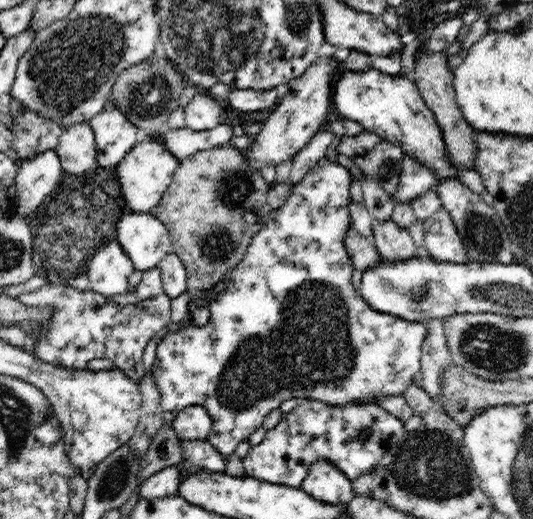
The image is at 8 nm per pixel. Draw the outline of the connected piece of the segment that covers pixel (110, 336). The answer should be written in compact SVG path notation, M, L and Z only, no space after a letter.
M44 284L39 289L16 297L20 303L32 309L51 311L37 329L32 341L34 353L42 360L66 368L86 368L90 359L111 359L134 381L144 375L142 354L146 344L154 335L170 323L172 299L166 294L158 294L150 299L139 300L134 305L122 305L110 301L104 295L91 289L79 291L66 285Z

